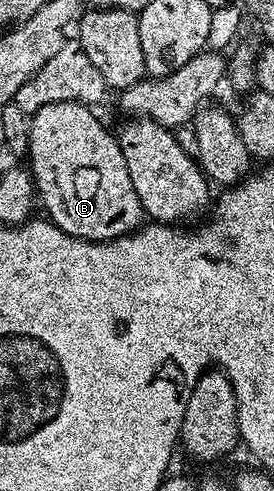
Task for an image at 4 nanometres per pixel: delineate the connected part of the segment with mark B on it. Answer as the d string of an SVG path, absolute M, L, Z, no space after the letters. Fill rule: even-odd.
M60 102L59 104L47 104L39 108L29 118L29 150L27 166L33 175L33 184L39 206L46 210L48 221L55 223L63 232L67 232L76 238L82 238L88 242L109 242L112 238L122 238L125 234L131 234L138 229L143 222L143 211L139 204L139 196L135 196L135 188L131 188L131 176L127 173L127 160L123 160L123 148L118 135L113 134L92 114L90 107L84 102Z

